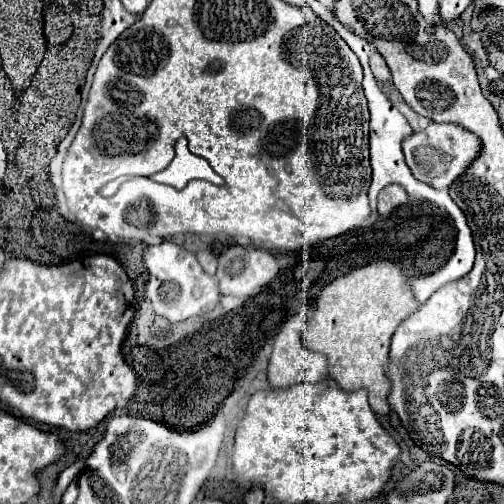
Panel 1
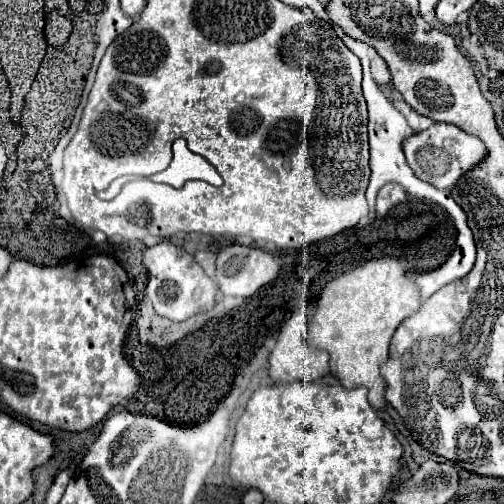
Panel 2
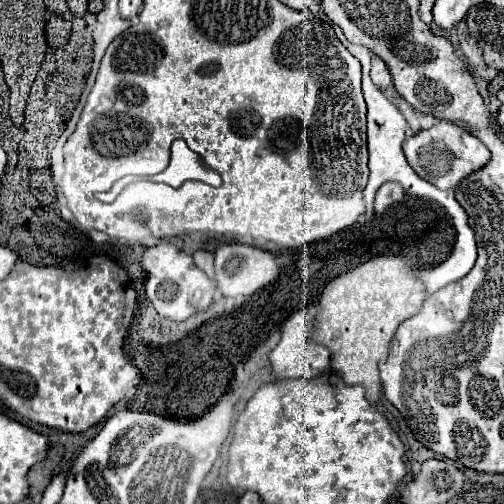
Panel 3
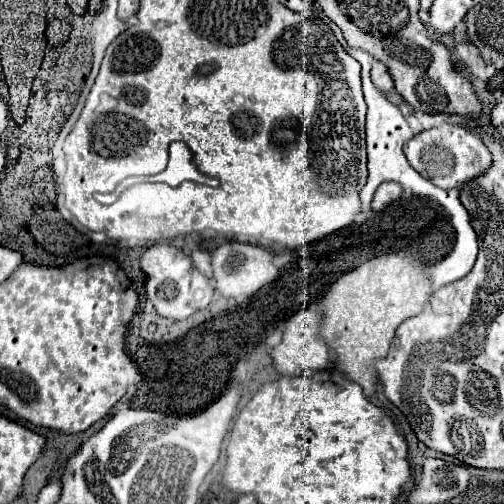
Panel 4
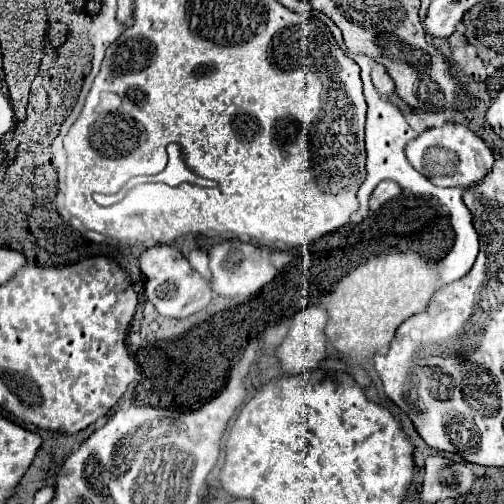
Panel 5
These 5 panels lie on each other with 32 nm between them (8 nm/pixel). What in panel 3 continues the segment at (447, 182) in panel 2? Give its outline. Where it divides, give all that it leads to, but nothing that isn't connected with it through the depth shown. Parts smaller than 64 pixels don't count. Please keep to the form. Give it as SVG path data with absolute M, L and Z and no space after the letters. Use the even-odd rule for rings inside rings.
M438 122L436 126L414 134L404 142L404 154L408 158L408 164L420 178L442 190L456 188L456 184L460 184L460 180L468 176L468 172L476 172L480 164L488 162L488 148L476 136L452 122Z

